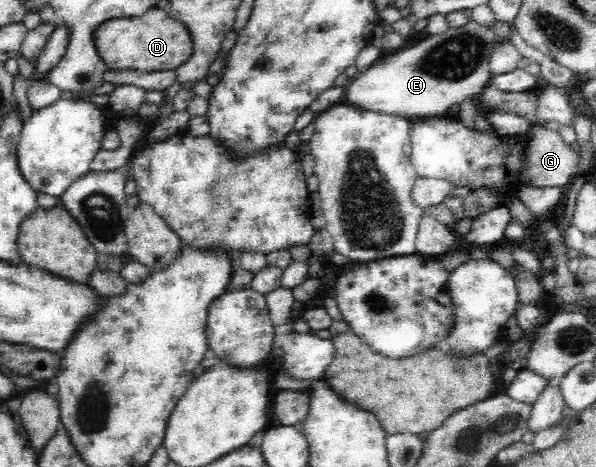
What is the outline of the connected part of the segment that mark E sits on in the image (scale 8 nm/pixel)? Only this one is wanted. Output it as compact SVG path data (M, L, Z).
M473 18L461 27L447 28L447 31L439 35L429 36L413 47L399 48L399 51L391 57L377 59L369 69L359 72L355 81L345 91L345 101L353 103L353 106L377 113L399 114L405 118L421 120L424 118L441 117L447 113L453 105L461 105L464 99L476 100L483 89L489 86L492 73L489 67L489 55L493 45L511 39L513 26L497 20L492 26L477 24Z

